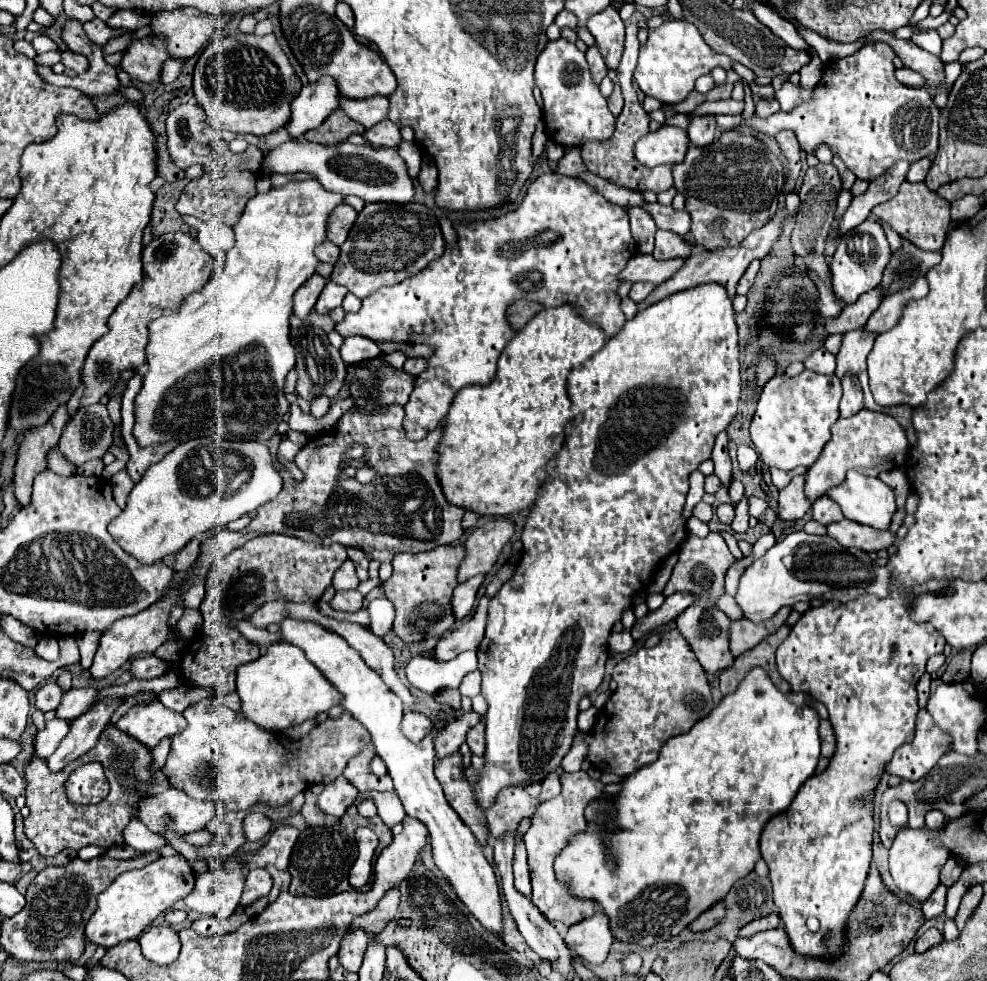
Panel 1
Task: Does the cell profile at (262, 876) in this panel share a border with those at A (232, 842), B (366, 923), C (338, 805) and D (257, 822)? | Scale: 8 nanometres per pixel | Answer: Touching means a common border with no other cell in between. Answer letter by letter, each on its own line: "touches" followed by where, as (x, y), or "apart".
A: apart
B: apart
C: apart
D: apart

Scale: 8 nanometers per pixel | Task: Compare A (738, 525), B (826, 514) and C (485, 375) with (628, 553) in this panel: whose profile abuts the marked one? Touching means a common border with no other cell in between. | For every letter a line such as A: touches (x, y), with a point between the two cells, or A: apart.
A: apart
B: apart
C: touches (619, 330)

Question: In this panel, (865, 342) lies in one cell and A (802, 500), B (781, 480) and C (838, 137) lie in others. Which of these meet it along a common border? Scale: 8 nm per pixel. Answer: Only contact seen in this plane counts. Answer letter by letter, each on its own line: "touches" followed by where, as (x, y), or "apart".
A: apart
B: apart
C: apart

